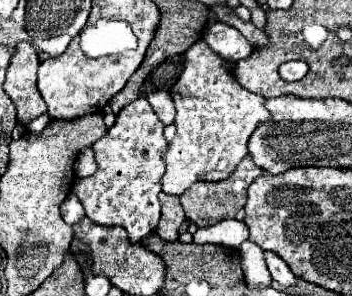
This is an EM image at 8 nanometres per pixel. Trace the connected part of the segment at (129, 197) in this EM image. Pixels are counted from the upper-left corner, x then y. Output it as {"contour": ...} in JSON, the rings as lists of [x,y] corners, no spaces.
{"contour":[[[141,95],[137,101],[123,107],[107,135],[93,143],[95,161],[99,165],[97,173],[81,177],[73,185],[73,193],[79,197],[87,217],[97,225],[121,225],[127,229],[131,243],[151,235],[159,223],[157,195],[165,173],[163,153],[169,149],[163,129],[165,125],[157,119],[149,101]]]}

